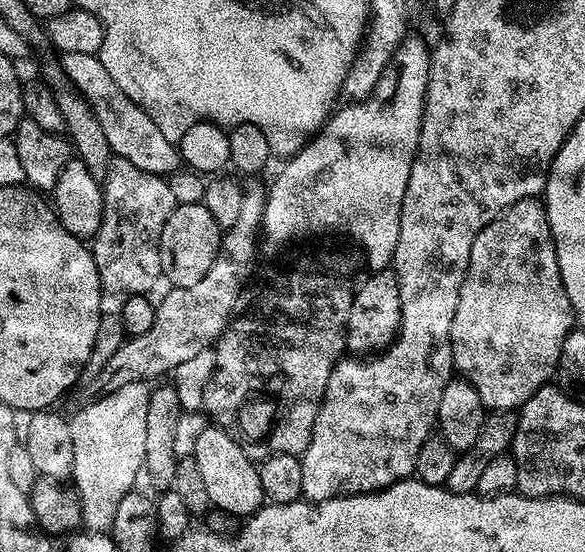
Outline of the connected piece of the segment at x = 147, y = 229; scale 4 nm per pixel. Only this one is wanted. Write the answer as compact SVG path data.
M112 158L102 186L102 225L90 243L100 274L100 324L98 337L94 337L94 349L84 362L83 378L88 381L106 369L106 361L110 361L124 344L126 336L120 320L122 305L135 295L148 295L151 287L161 282L160 238L170 213L177 205L165 176L146 173L146 169L138 169L138 165L125 159Z

